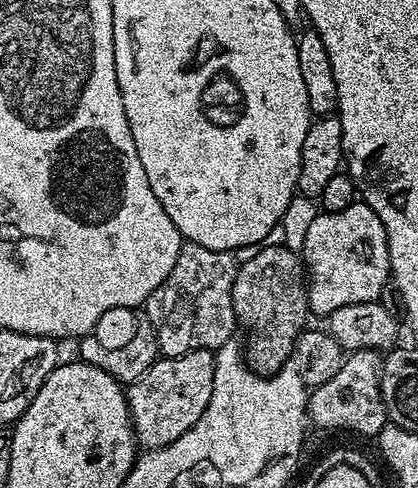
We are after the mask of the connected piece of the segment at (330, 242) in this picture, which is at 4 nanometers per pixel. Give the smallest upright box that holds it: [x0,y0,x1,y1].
[300,202,391,318]

